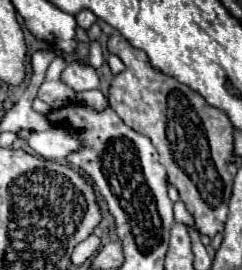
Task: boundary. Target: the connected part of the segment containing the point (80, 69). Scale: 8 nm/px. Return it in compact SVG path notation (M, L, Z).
M71 60L69 66L61 72L61 82L73 88L75 92L99 88L99 76L95 68L83 60Z

